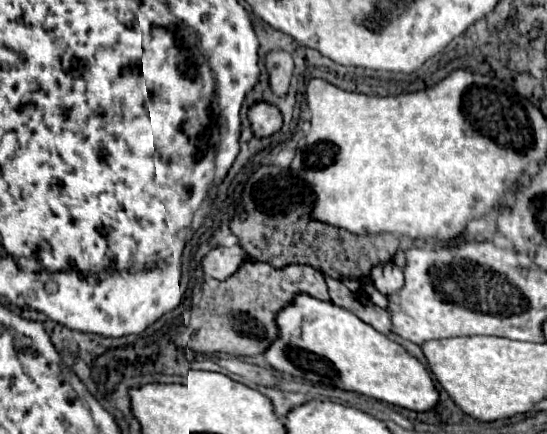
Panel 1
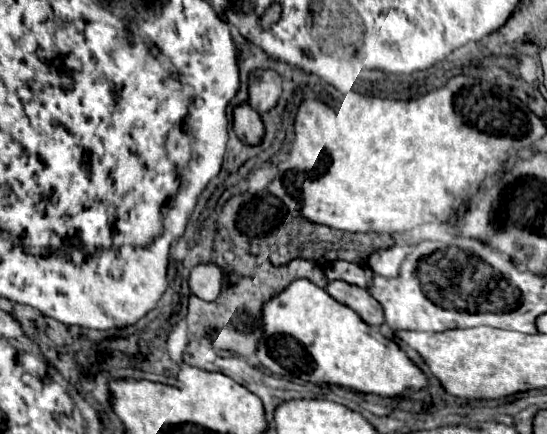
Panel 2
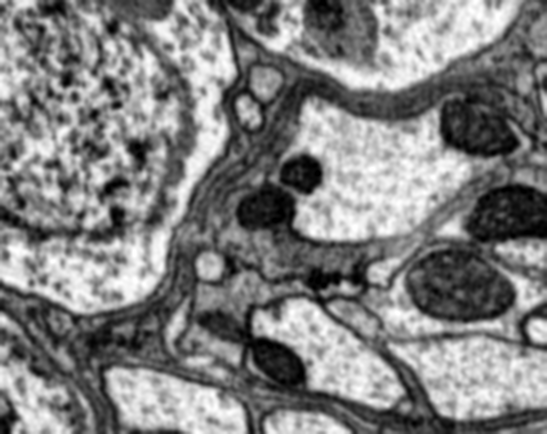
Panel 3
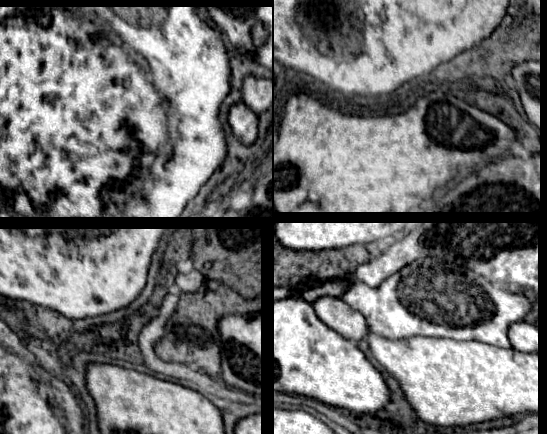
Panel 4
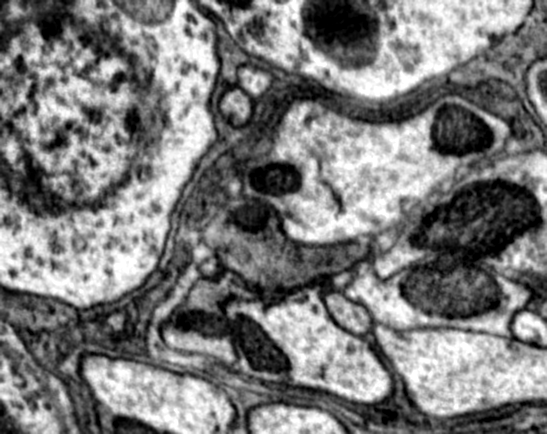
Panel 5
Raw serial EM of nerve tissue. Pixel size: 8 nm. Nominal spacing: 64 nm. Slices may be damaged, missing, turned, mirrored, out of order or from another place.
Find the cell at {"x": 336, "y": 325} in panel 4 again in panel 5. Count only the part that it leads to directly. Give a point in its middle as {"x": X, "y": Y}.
{"x": 352, "y": 317}

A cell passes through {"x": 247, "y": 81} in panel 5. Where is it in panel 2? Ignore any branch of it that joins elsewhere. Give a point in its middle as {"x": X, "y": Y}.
{"x": 265, "y": 88}

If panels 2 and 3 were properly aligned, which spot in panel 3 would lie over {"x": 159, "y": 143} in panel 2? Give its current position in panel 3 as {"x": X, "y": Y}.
{"x": 163, "y": 136}

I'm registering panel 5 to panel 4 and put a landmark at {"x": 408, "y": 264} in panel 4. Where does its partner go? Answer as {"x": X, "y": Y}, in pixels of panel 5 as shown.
{"x": 418, "y": 258}

